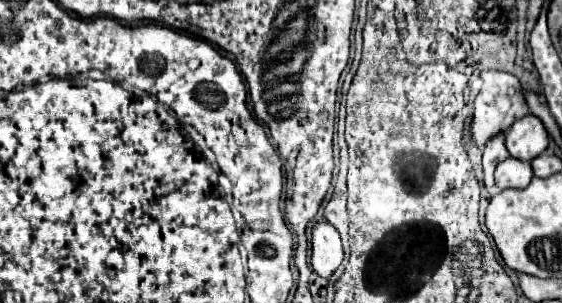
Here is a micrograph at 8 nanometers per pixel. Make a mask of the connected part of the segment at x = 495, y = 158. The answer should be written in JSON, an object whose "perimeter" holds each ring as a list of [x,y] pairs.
{"perimeter":[[[503,134],[495,136],[493,140],[489,140],[489,144],[485,146],[485,152],[483,152],[483,184],[485,188],[495,194],[497,192],[497,186],[493,182],[493,172],[495,172],[495,166],[505,160],[509,156],[507,148],[505,148],[505,142],[503,142]]]}

